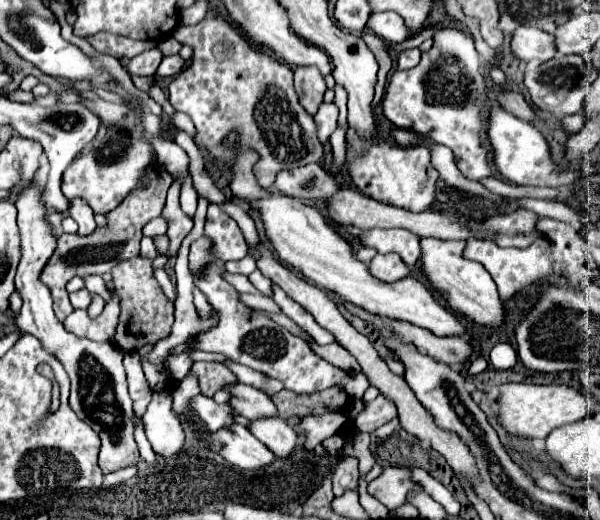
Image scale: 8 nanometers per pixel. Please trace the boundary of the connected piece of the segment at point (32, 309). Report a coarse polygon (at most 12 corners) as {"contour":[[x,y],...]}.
{"contour":[[42,184],[16,198],[16,324],[62,362],[102,472],[138,466],[124,352],[70,334],[38,280],[58,238]]}

